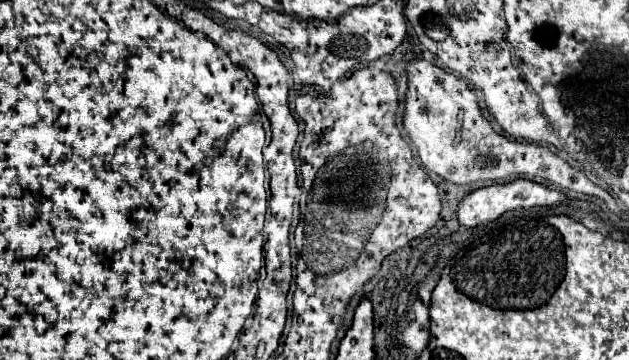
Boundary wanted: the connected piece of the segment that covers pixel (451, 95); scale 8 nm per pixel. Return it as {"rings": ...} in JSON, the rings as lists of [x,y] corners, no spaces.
{"rings":[[[412,60],[408,64],[408,96],[404,112],[404,128],[418,150],[422,164],[454,184],[502,184],[514,176],[540,176],[562,190],[590,194],[602,200],[612,196],[592,184],[580,170],[552,154],[546,146],[508,140],[498,134],[482,116],[474,90],[458,76],[434,66],[428,60]]]}

